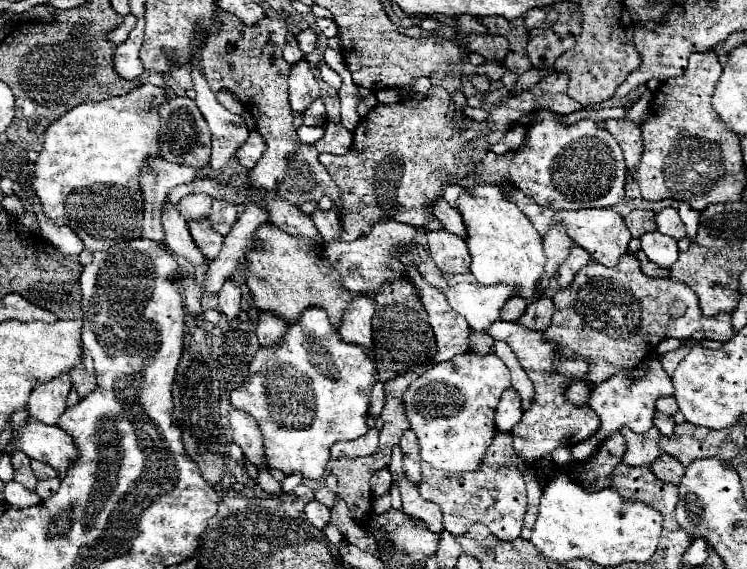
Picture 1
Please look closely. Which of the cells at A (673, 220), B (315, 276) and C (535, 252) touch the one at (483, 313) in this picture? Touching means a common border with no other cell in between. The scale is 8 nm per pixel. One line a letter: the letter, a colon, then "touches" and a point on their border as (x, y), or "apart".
A: apart
B: apart
C: touches (497, 284)

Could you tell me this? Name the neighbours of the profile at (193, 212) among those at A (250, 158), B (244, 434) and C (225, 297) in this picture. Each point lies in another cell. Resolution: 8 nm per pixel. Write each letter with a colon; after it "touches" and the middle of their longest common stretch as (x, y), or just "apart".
A: apart
B: apart
C: apart

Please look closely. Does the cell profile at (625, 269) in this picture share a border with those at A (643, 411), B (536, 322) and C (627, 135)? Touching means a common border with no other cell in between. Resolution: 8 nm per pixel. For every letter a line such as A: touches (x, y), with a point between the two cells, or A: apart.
A: touches (612, 376)
B: touches (552, 313)
C: apart

